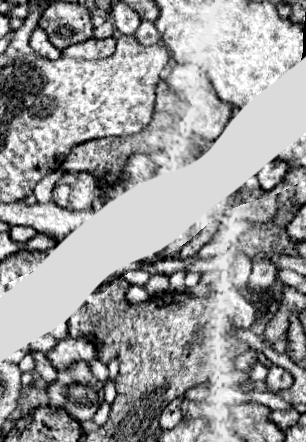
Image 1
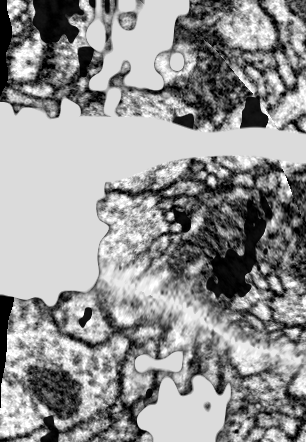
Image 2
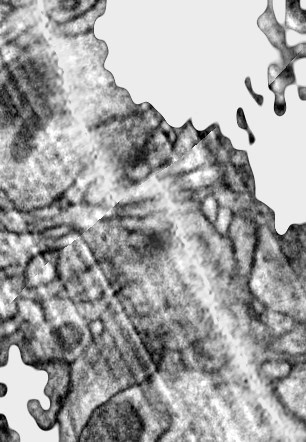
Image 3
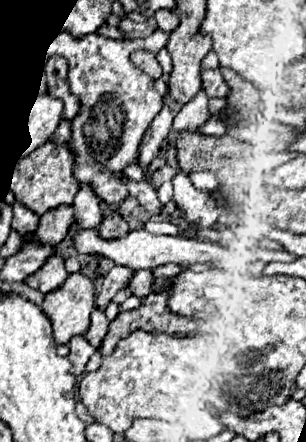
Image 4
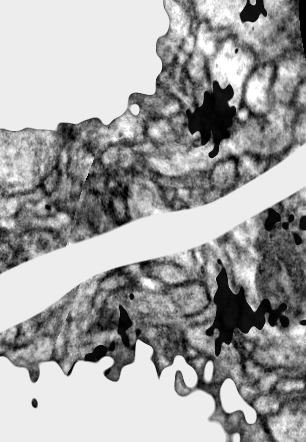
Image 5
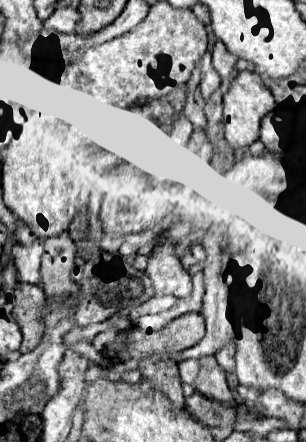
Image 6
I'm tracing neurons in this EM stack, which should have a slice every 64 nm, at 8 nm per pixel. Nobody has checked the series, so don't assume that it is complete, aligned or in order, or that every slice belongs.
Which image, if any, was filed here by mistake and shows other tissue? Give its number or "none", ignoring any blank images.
2

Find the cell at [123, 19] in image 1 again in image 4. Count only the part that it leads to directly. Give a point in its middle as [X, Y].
[101, 435]

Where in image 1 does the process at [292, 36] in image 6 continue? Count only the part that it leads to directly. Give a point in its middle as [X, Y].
[258, 60]

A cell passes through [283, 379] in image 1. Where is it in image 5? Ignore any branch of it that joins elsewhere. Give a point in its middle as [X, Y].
[271, 357]

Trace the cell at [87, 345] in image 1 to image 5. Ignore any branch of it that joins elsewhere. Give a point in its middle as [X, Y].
[97, 204]

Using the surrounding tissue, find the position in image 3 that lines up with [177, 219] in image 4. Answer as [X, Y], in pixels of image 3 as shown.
[187, 190]

